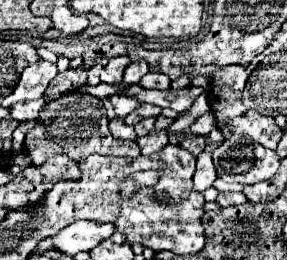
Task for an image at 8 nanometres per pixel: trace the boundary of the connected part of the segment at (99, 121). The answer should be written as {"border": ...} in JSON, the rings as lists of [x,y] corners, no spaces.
{"border":[[[69,92],[57,100],[47,102],[47,106],[41,110],[37,118],[35,128],[29,130],[25,136],[25,150],[31,156],[33,164],[43,164],[47,158],[57,156],[57,154],[65,154],[75,162],[95,152],[111,154],[111,156],[139,156],[141,154],[137,142],[117,140],[109,134],[107,116],[103,112],[103,104],[99,98],[77,94],[77,92]]]}

